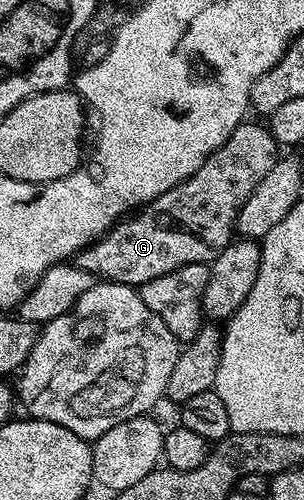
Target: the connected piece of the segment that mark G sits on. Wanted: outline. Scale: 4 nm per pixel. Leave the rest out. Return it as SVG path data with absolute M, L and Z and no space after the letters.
M251 122L239 124L230 138L226 138L226 142L218 146L218 150L214 150L214 154L210 154L210 158L206 158L206 162L202 162L202 166L198 166L198 170L190 174L190 178L117 220L109 232L76 253L75 266L104 282L139 286L150 282L150 278L162 278L162 274L170 274L170 270L178 270L182 266L211 265L212 260L222 254L224 247L232 243L237 231L236 219L239 211L258 182L266 177L276 163L276 151L277 142L265 125L263 128L262 125Z

